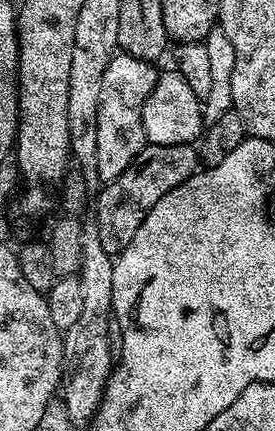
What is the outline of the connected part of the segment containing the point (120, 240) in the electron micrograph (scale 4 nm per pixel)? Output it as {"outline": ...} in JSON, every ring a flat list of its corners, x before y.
{"outline":[[149,143,119,173,119,177,108,180,100,188,101,196,96,196,95,207,97,203,97,216,95,222,99,229,99,241,103,241,103,249,111,256,120,255,127,245,131,245,131,237,139,233,139,225,155,209,155,205,171,189,175,189,183,181,187,181,192,175,196,175,199,170,199,151,192,143,183,145,155,145]]}

